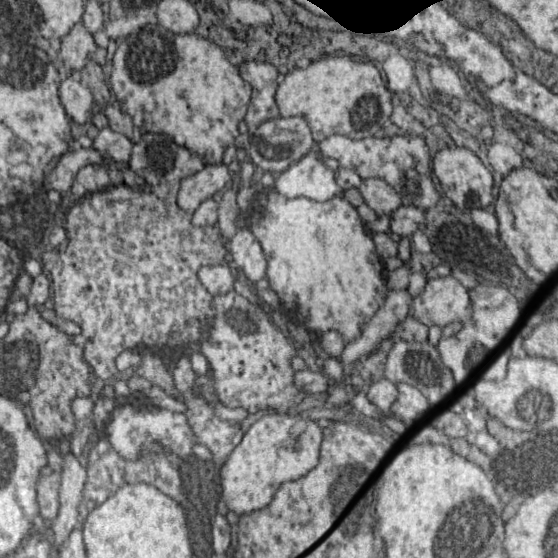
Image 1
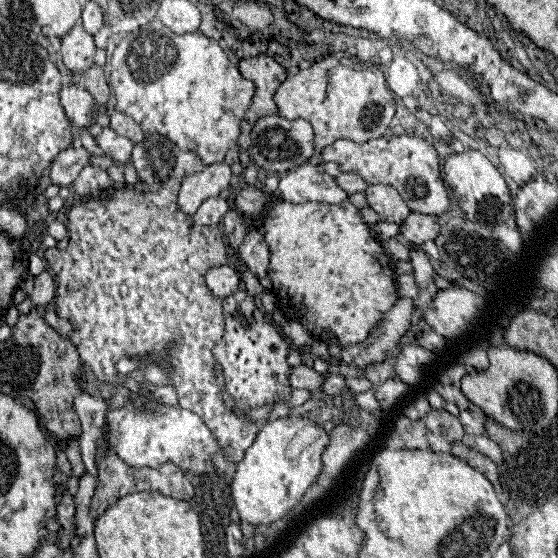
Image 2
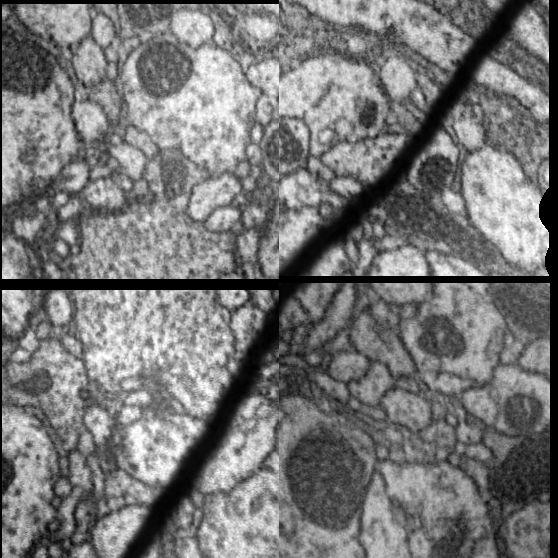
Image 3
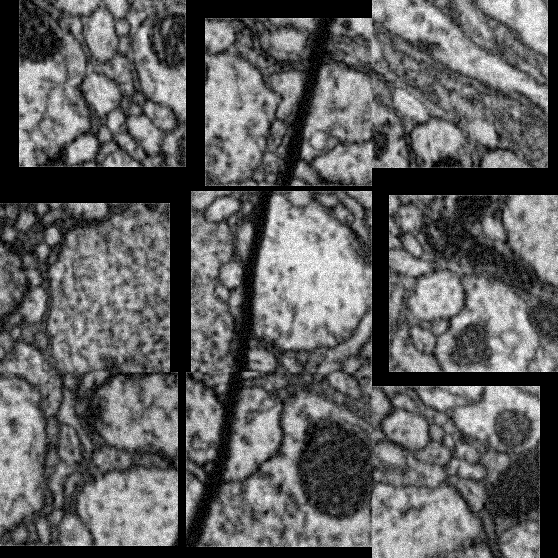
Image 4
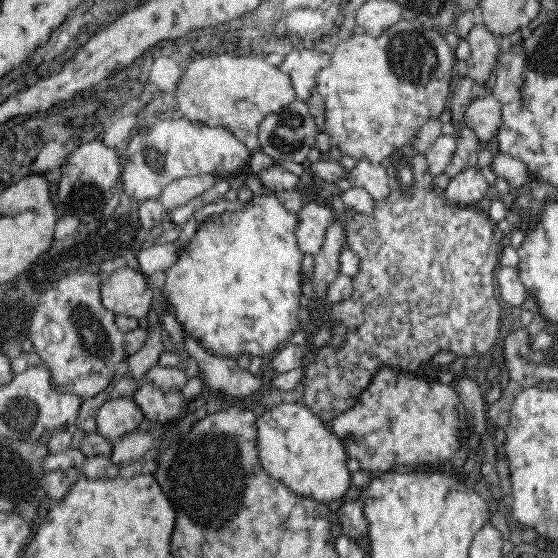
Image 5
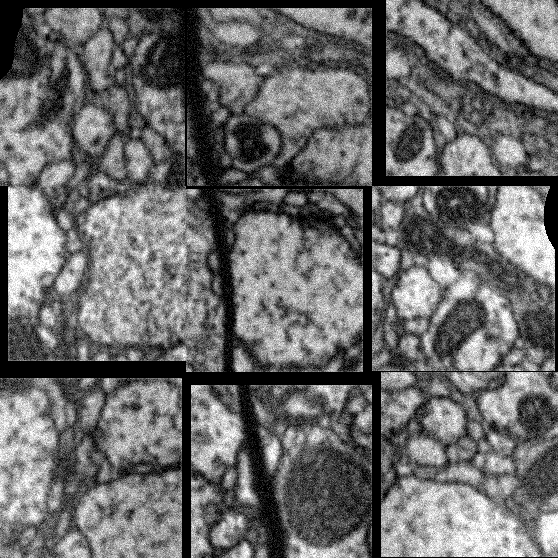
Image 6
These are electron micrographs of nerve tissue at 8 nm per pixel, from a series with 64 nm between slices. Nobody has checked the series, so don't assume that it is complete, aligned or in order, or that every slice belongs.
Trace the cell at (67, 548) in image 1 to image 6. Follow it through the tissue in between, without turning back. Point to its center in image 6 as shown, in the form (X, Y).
(73, 552)

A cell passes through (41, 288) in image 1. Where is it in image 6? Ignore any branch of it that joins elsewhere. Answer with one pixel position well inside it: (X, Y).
(70, 280)

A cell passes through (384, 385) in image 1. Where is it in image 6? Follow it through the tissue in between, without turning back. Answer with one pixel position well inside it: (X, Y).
(396, 379)

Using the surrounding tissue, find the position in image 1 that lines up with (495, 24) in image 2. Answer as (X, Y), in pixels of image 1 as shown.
(496, 27)

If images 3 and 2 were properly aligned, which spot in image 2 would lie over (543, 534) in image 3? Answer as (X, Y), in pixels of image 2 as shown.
(557, 535)

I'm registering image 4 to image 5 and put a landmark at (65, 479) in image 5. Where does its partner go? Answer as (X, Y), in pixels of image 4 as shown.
(465, 490)

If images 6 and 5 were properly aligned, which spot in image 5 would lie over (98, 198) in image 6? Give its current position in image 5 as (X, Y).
(481, 212)

